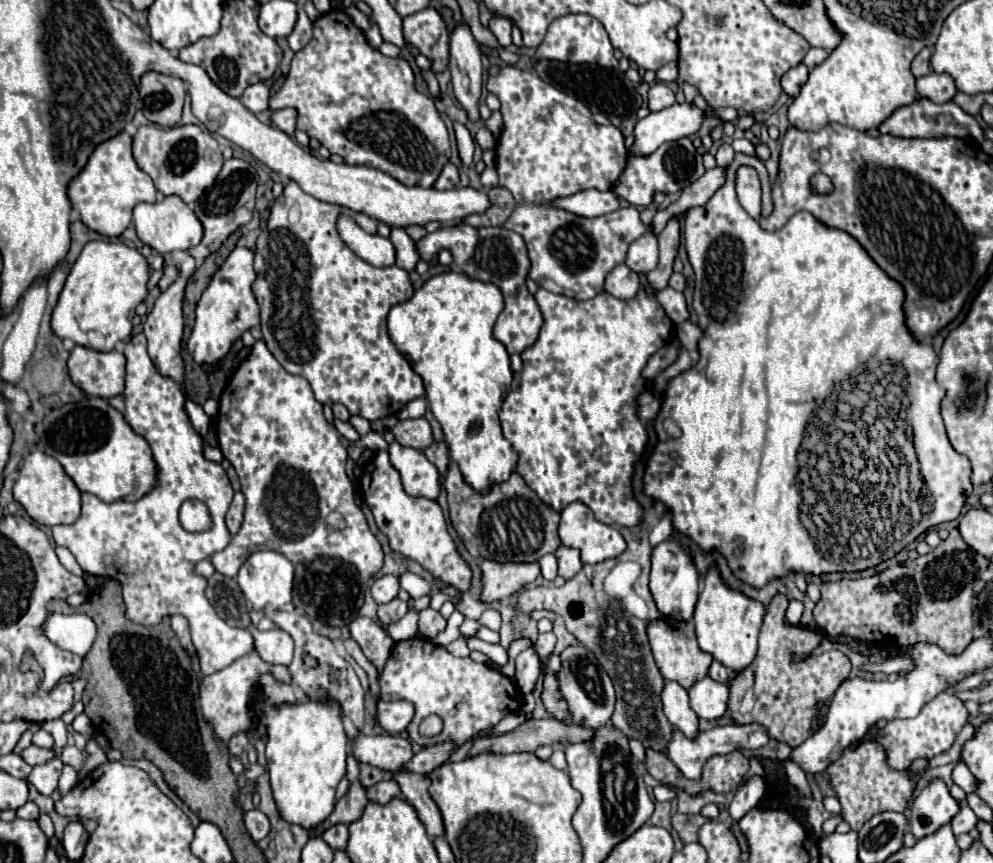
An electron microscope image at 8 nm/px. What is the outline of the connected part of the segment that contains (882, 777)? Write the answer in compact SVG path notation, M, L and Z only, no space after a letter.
M860 741L854 747L848 747L842 751L842 755L832 761L826 769L830 785L842 805L842 819L854 829L860 831L860 827L874 815L884 811L904 811L908 807L908 801L914 793L914 783L908 779L910 771L924 771L926 759L918 759L912 763L908 771L896 771L890 769L886 763L886 753L882 747L874 741Z

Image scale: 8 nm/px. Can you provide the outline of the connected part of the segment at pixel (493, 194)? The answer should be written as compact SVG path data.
M494 187L488 191L488 197L492 201L492 207L482 213L482 215L470 215L464 221L470 223L472 227L500 227L504 225L504 221L510 217L512 209L516 207L514 197L508 193L508 189L504 187Z

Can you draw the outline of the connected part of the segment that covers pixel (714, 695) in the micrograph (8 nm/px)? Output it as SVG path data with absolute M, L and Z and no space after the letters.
M708 675L688 689L690 707L702 719L720 719L726 713L728 695L728 685L712 681Z

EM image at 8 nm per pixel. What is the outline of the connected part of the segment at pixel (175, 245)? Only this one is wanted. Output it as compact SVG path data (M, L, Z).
M164 197L156 203L140 203L134 207L134 227L142 243L156 249L160 255L178 249L190 249L202 241L202 225L194 211L180 197Z

